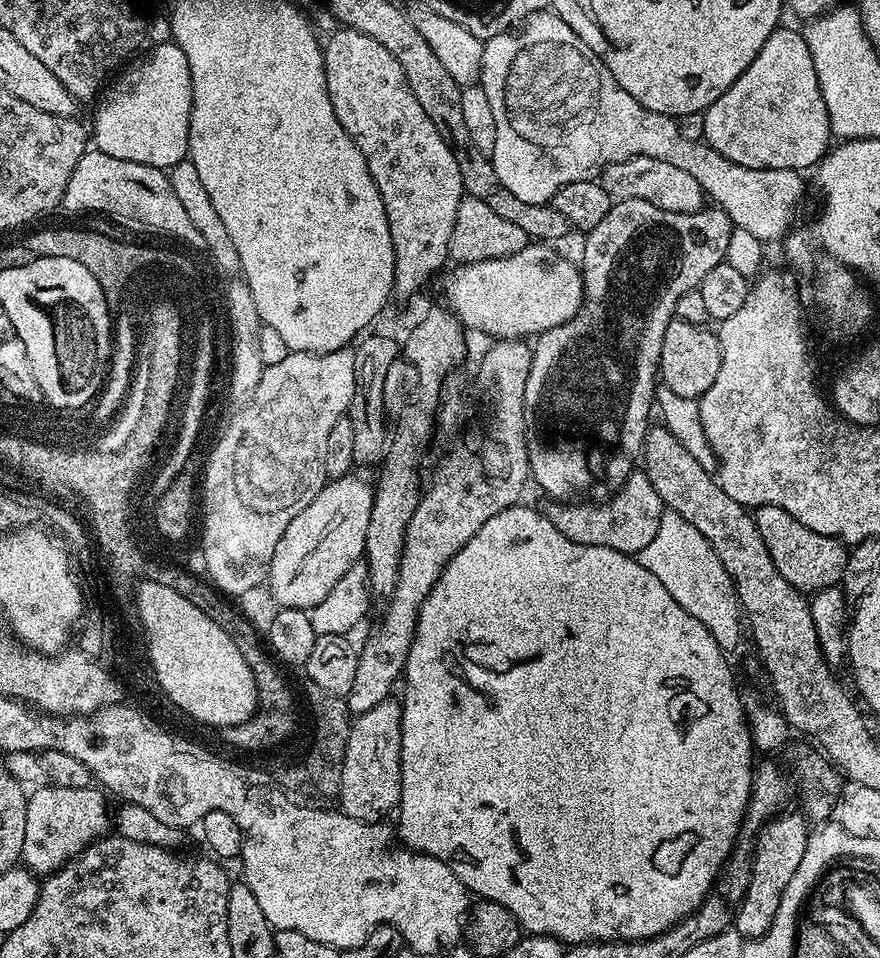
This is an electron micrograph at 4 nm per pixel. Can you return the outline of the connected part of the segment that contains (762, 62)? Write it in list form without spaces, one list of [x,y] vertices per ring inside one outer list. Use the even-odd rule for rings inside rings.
[[[775,28],[762,42],[762,50],[746,66],[746,70],[710,107],[703,111],[705,130],[703,139],[718,150],[722,158],[738,162],[754,170],[808,170],[815,169],[829,151],[832,127],[828,124],[826,102],[818,86],[818,74],[814,74],[814,58],[810,58],[810,46],[806,46],[803,31],[792,28]]]

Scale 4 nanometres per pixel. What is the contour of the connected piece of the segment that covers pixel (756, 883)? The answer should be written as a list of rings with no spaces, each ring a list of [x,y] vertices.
[[[788,810],[769,820],[756,840],[756,851],[752,853],[752,872],[748,876],[744,896],[734,912],[735,931],[745,941],[759,940],[766,934],[766,930],[770,930],[770,922],[774,922],[782,890],[786,890],[794,870],[798,870],[798,862],[802,862],[810,824],[807,819],[797,816]]]

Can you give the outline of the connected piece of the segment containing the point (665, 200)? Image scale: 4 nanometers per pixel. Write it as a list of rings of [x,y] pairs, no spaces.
[[[639,156],[612,164],[600,173],[598,182],[613,201],[638,198],[642,202],[650,202],[650,206],[678,214],[699,212],[706,204],[702,186],[698,186],[693,176],[686,174],[686,170],[678,170],[678,166],[670,166],[670,162],[658,162],[658,158]]]

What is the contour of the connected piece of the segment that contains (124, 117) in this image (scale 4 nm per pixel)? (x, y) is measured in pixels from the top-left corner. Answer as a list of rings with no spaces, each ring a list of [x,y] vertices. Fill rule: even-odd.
[[[175,42],[153,43],[149,48],[137,64],[129,63],[107,85],[108,93],[106,88],[99,97],[96,117],[90,123],[90,136],[95,151],[110,154],[110,158],[170,170],[178,162],[188,159],[192,113],[190,66],[186,54],[182,54]]]

